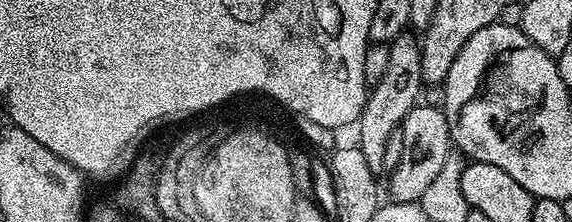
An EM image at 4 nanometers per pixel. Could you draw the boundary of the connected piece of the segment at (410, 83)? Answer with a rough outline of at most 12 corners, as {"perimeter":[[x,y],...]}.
{"perimeter":[[406,31],[354,132],[370,171],[421,100],[420,41]]}

